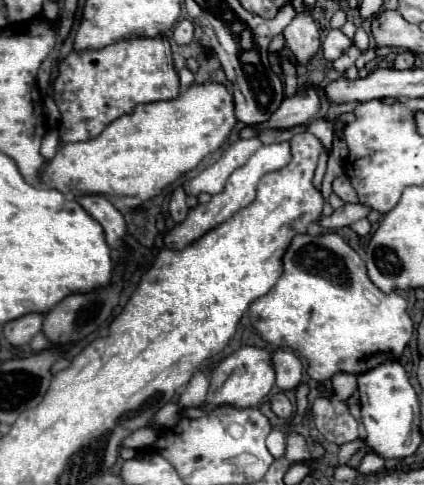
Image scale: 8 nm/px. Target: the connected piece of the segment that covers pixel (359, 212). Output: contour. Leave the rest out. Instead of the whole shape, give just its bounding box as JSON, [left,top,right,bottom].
[319,204,371,230]

